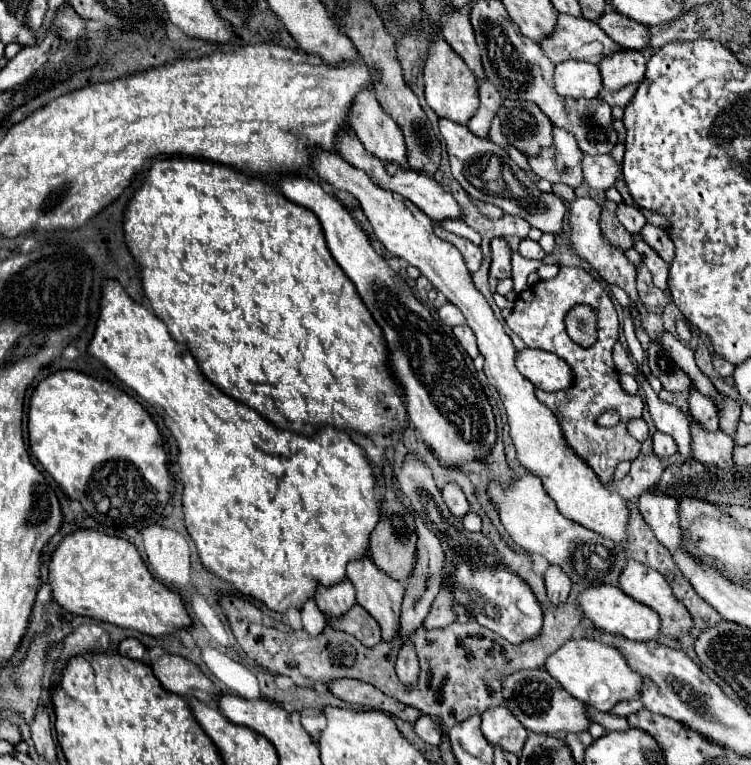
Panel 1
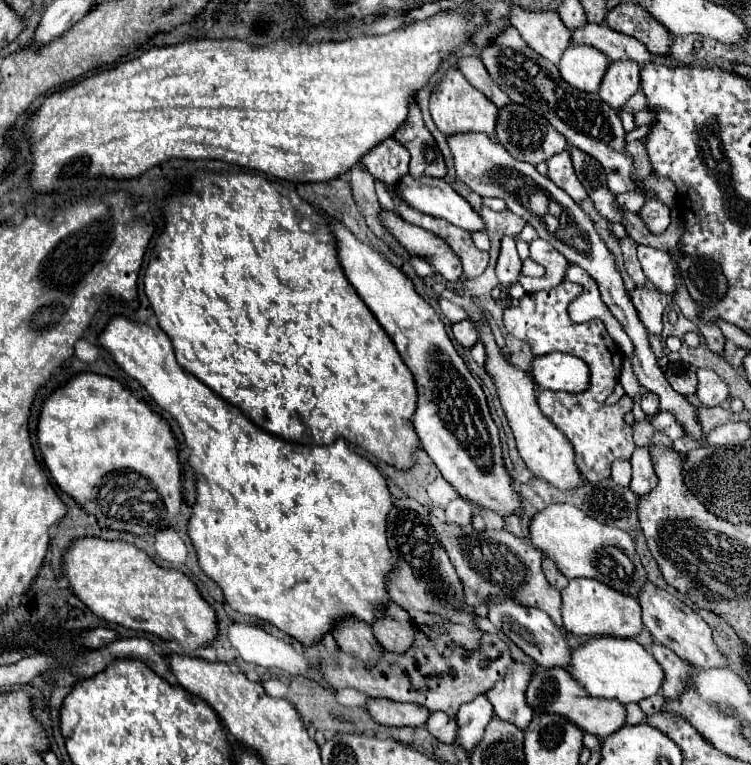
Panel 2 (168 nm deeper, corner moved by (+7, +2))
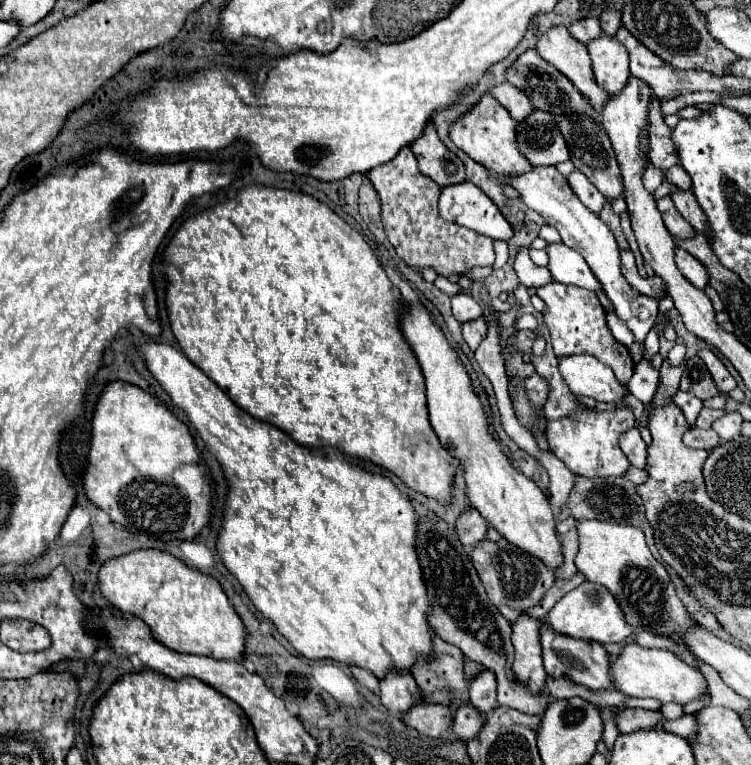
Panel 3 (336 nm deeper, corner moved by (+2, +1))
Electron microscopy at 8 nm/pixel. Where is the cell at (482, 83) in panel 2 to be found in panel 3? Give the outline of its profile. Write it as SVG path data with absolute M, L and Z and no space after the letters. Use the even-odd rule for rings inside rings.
M503 83L503 85L497 85L495 89L491 89L491 95L501 101L501 105L509 111L509 115L521 123L533 109L535 105L531 103L531 99L515 85L509 85L509 83Z

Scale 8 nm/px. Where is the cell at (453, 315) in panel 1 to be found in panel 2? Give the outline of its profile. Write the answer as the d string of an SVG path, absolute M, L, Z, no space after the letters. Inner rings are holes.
M440 298L440 310L442 310L442 314L454 324L454 322L460 322L460 320L464 320L464 318L468 318L468 314L466 314L466 310L464 308L460 308L460 306L456 306L454 302L450 302L450 300L444 300L444 298Z

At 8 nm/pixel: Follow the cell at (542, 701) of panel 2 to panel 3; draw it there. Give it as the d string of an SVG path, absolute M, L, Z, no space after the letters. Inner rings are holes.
M625 709L617 715L619 733L633 733L639 729L655 729L663 723L661 711L645 711L645 709Z

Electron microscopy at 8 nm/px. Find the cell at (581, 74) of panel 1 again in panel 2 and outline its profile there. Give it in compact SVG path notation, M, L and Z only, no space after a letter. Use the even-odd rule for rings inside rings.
M570 46L564 50L558 64L560 76L566 84L582 92L598 92L600 80L608 66L608 58L590 46Z

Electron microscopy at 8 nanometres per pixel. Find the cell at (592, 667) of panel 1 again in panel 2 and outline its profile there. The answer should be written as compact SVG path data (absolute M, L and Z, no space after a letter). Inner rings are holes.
M610 636L590 638L578 648L572 648L570 664L566 670L592 698L618 700L620 704L630 704L654 696L664 682L664 670L654 662L654 656L646 652L636 640Z

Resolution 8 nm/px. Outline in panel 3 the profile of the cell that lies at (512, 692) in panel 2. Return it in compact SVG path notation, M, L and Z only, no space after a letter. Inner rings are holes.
M523 613L513 623L513 647L515 663L513 671L521 683L527 683L533 693L545 693L545 669L541 661L541 629L543 621Z

